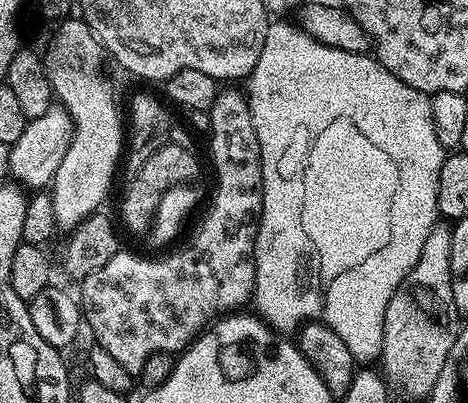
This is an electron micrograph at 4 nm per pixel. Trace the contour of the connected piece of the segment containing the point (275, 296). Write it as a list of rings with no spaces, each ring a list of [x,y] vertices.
[[[284,21],[277,25],[276,22],[269,24],[262,55],[258,55],[258,63],[254,63],[254,71],[248,74],[246,84],[248,106],[260,148],[264,188],[262,215],[256,232],[255,312],[265,325],[271,325],[281,335],[291,334],[291,329],[292,332],[299,330],[300,326],[310,321],[320,321],[323,325],[328,325],[330,331],[342,335],[342,343],[346,343],[350,355],[357,363],[372,363],[372,360],[380,357],[382,351],[386,307],[402,279],[406,279],[414,263],[418,263],[422,247],[426,243],[426,235],[430,235],[430,231],[438,223],[438,171],[442,171],[446,151],[434,135],[432,98],[429,94],[402,83],[402,79],[386,71],[386,67],[375,56],[326,47],[306,35],[306,31],[302,31],[299,24],[287,25]]]

